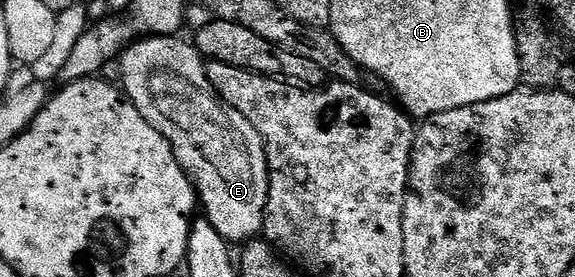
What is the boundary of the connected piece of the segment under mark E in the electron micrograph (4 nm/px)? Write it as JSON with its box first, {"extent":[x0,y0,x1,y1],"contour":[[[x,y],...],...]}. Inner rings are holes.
{"extent":[118,35,268,245],"contour":[[[153,35],[127,44],[118,60],[123,94],[136,106],[138,113],[146,117],[149,125],[166,137],[180,168],[195,187],[199,206],[210,225],[229,244],[244,245],[249,240],[255,240],[263,232],[268,204],[268,152],[258,129],[254,129],[254,125],[238,113],[238,109],[224,102],[212,88],[200,52],[191,42],[183,43],[180,37]]]}

